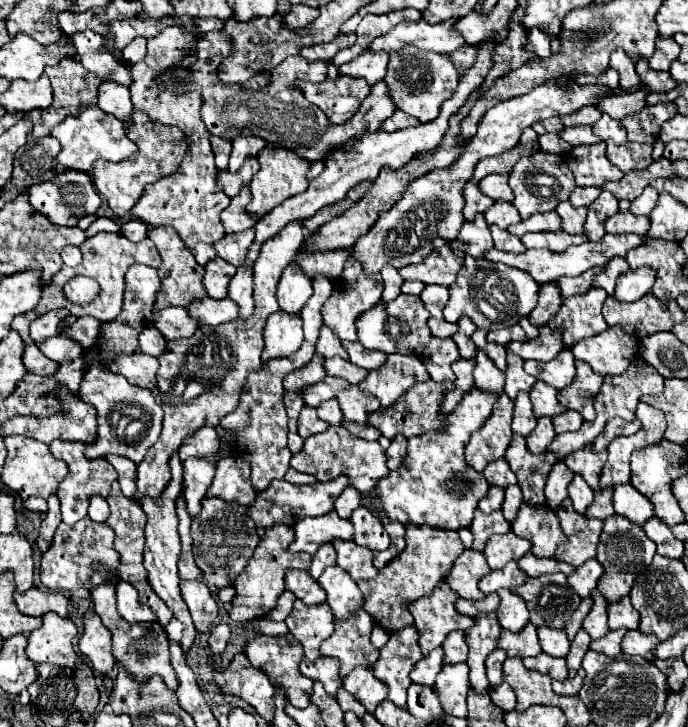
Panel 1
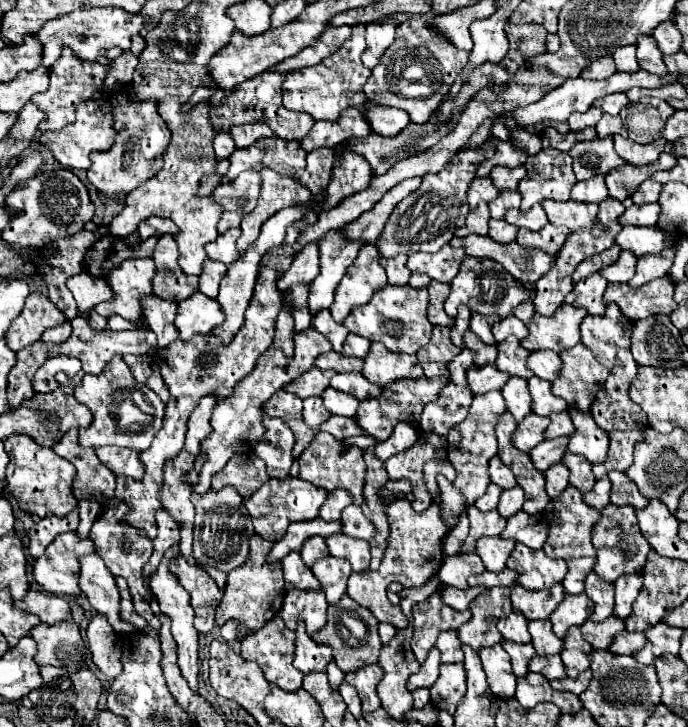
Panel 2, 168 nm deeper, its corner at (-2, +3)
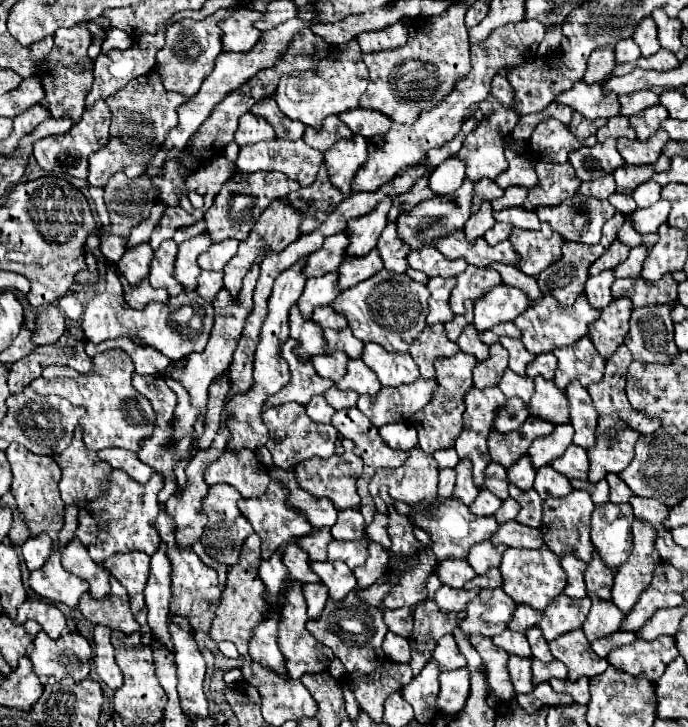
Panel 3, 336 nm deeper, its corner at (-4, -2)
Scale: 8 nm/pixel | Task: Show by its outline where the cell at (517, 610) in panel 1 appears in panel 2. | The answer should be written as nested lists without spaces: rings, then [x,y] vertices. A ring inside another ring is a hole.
[[[509,613],[501,621],[497,621],[497,631],[507,641],[531,643],[531,635],[527,631],[527,621],[525,621],[525,617],[521,617],[521,613]]]

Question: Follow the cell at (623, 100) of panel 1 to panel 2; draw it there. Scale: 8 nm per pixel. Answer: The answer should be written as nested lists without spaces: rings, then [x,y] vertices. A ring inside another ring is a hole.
[[[613,93],[613,95],[609,95],[609,97],[603,97],[597,105],[599,105],[605,113],[609,113],[609,115],[619,115],[619,111],[621,111],[627,103],[629,103],[629,99],[627,99],[625,93]]]

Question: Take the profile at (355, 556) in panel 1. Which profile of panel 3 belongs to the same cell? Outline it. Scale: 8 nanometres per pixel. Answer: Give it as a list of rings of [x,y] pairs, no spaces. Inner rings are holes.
[[[333,540],[327,548],[329,560],[343,560],[351,570],[357,566],[363,566],[363,562],[367,560],[367,542],[365,540]]]

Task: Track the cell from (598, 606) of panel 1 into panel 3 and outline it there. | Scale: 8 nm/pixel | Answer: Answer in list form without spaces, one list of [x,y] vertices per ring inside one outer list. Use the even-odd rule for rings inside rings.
[[[593,552],[593,560],[591,564],[587,564],[585,570],[585,584],[587,584],[587,592],[595,594],[603,600],[611,600],[611,586],[613,586],[613,570],[609,570],[601,558],[597,556],[597,552]]]

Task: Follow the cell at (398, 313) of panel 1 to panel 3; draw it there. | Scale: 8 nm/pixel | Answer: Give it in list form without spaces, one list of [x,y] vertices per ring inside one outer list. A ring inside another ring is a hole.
[[[381,270],[379,274],[367,278],[367,282],[359,282],[351,290],[339,294],[331,306],[347,318],[355,338],[381,344],[391,352],[409,352],[411,342],[415,342],[427,326],[427,298],[429,290],[425,284],[413,282],[407,274],[391,274]]]

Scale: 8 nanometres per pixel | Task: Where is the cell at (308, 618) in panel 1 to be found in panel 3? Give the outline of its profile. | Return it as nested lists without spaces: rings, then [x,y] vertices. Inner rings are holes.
[[[317,582],[317,584],[305,584],[303,586],[303,596],[307,600],[307,606],[309,606],[309,618],[319,618],[319,614],[323,612],[325,608],[325,602],[327,602],[327,588]]]

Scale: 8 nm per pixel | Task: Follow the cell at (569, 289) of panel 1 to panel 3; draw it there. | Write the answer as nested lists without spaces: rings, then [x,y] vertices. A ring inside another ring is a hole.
[[[615,240],[615,242],[607,248],[607,252],[589,266],[589,276],[595,276],[595,274],[599,274],[599,272],[603,272],[603,270],[615,268],[615,266],[621,264],[627,256],[629,256],[629,246],[625,246],[623,242]]]

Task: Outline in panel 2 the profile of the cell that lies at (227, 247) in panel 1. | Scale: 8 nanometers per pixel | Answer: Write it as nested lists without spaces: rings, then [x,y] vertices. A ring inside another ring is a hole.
[[[229,229],[229,233],[223,233],[219,235],[213,243],[205,245],[205,251],[207,251],[207,259],[211,261],[221,261],[225,265],[233,263],[239,259],[239,251],[235,247],[235,241],[237,237],[241,235],[241,229]]]

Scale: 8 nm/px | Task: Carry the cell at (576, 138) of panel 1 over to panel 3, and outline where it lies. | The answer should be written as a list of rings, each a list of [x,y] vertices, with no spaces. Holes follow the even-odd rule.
[[[545,120],[535,126],[531,136],[531,156],[541,162],[567,162],[571,150],[581,146],[593,146],[597,140],[595,136],[587,140],[577,140],[561,122]]]

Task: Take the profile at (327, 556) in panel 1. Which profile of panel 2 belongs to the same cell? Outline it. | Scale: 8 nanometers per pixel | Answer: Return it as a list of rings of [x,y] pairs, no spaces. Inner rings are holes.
[[[319,535],[309,537],[309,539],[305,541],[305,545],[301,547],[301,557],[303,557],[305,565],[309,565],[309,567],[311,567],[317,559],[323,559],[323,557],[327,557],[327,555],[329,555],[329,551],[325,549],[325,539],[319,537]]]

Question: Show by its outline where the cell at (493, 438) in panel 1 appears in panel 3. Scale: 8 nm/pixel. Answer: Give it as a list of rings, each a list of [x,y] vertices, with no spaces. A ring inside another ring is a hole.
[[[493,386],[493,388],[485,388],[485,390],[477,390],[477,388],[471,388],[467,394],[465,394],[465,404],[467,404],[467,410],[463,414],[463,432],[459,434],[459,438],[455,438],[455,450],[459,454],[461,460],[471,460],[471,466],[473,466],[473,478],[475,478],[475,484],[483,490],[483,470],[491,464],[491,456],[489,456],[489,450],[487,450],[487,438],[491,434],[491,428],[493,428],[493,420],[495,420],[495,414],[499,410],[499,406],[503,406],[503,402],[507,402],[507,398],[503,396],[503,392]]]

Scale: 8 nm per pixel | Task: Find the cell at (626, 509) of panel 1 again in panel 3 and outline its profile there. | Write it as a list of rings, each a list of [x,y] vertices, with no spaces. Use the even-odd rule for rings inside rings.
[[[607,474],[607,482],[609,482],[609,488],[611,488],[609,496],[611,496],[613,504],[623,504],[623,502],[629,502],[633,498],[631,488],[617,474]]]

